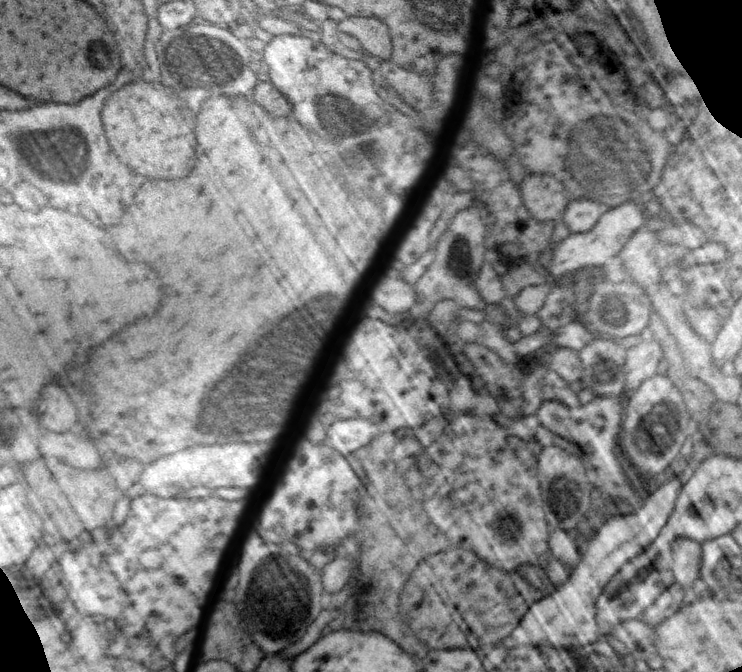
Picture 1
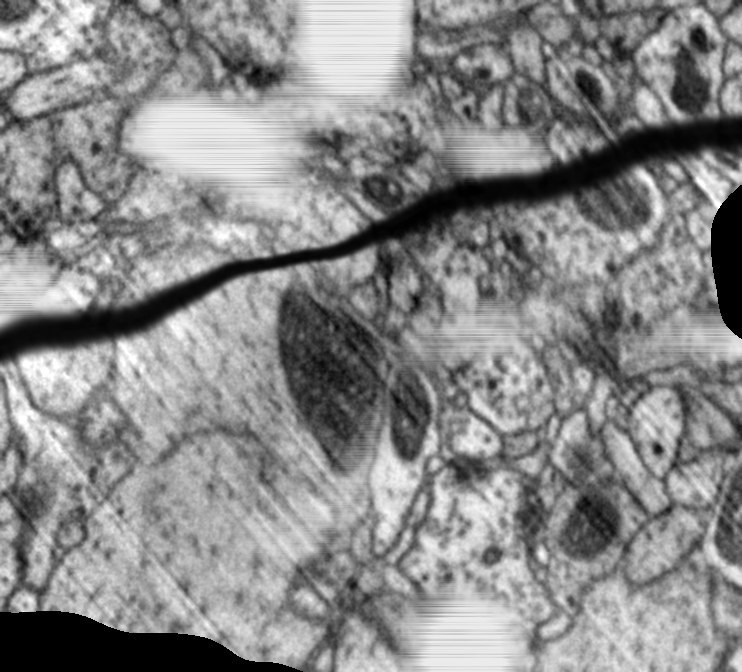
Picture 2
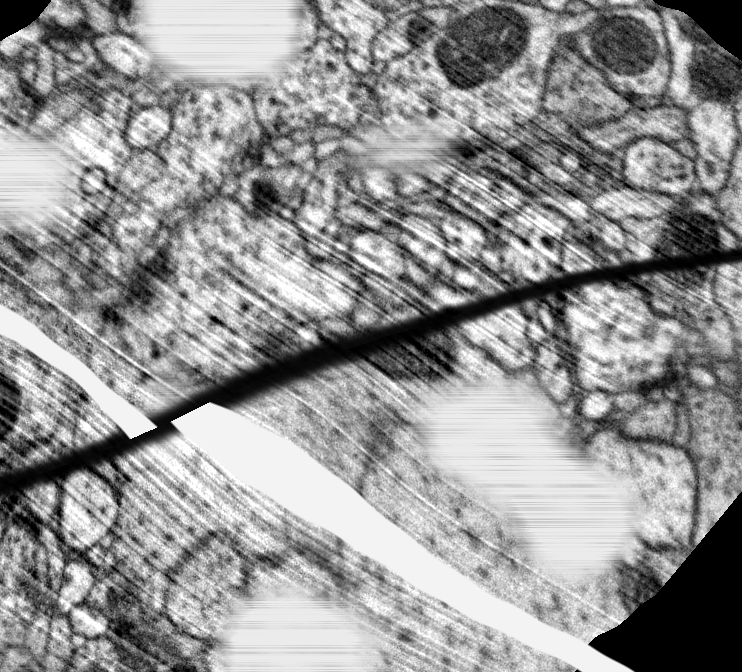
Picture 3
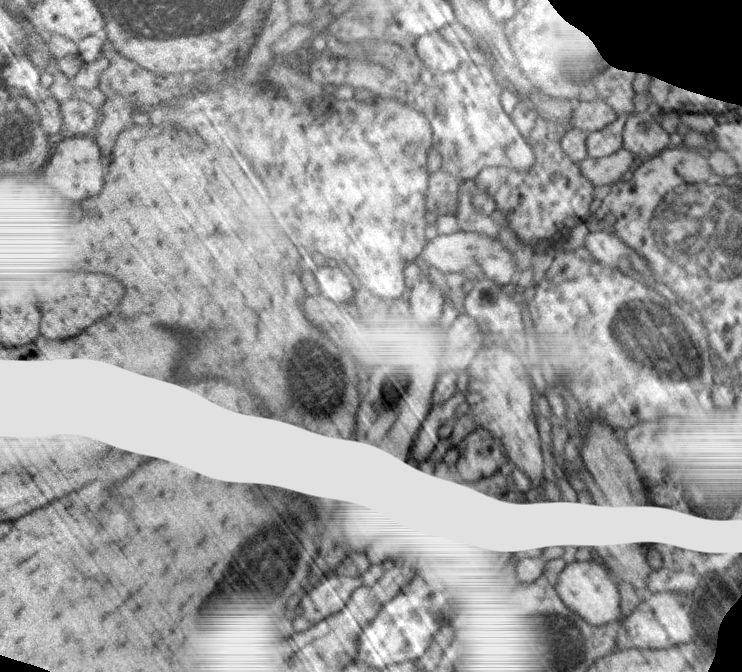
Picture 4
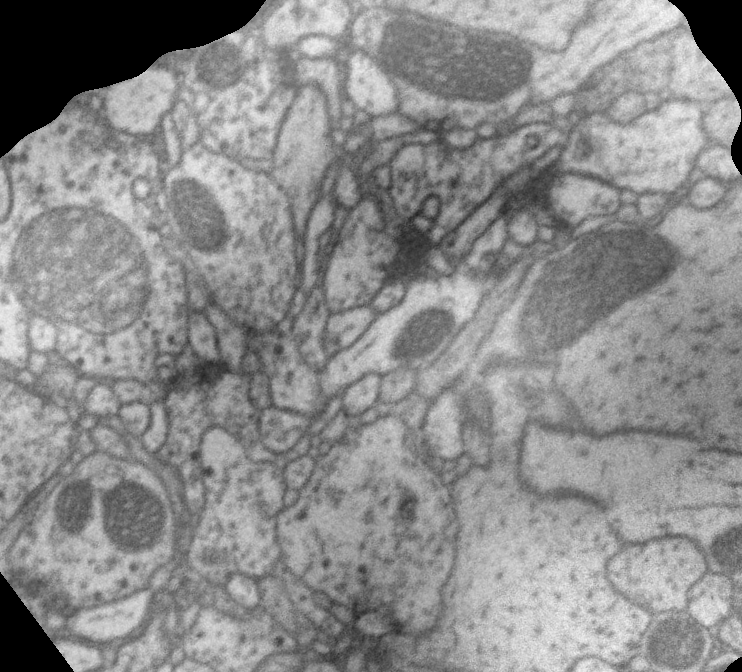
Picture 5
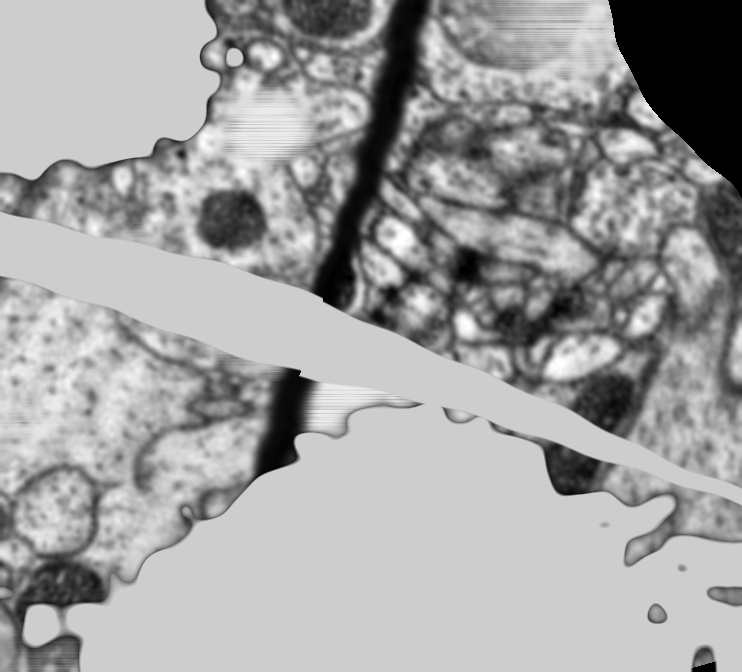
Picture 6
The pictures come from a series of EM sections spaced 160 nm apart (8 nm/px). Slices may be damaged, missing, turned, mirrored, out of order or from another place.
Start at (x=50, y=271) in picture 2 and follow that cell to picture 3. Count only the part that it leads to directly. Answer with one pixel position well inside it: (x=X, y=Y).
(x=41, y=492)

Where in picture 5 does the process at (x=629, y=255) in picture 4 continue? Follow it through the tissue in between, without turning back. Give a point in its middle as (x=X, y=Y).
(x=201, y=339)

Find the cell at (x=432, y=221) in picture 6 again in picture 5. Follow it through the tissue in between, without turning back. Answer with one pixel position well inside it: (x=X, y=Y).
(x=304, y=150)

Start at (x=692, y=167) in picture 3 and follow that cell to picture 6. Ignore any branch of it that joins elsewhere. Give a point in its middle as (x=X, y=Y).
(x=574, y=358)

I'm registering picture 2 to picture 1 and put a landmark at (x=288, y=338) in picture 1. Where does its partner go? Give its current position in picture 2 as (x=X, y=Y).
(x=304, y=371)

